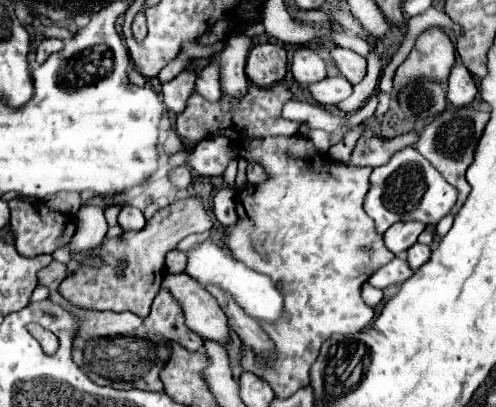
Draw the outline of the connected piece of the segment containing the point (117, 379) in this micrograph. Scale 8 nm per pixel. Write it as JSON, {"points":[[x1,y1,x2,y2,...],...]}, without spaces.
{"points":[[159,289,151,313,145,319,137,317,135,313,101,313,93,309,79,309,75,305,65,309,71,309,71,313,81,319,81,331,73,345,73,361,97,385,107,385,113,389,163,391,159,375,167,365,171,341,189,351,203,349,203,339,185,325,185,313,181,305,167,289]]}

